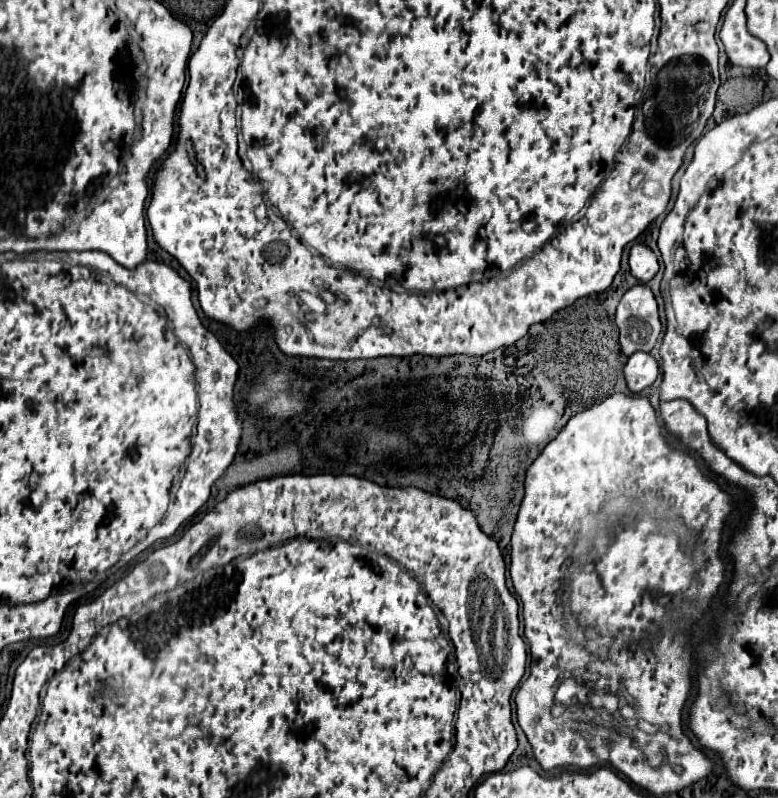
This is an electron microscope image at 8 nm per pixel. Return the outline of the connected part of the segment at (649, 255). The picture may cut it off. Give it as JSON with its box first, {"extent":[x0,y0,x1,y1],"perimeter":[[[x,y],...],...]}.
{"extent":[629,243,659,283],"perimeter":[[[637,243],[637,245],[631,247],[629,267],[631,267],[631,275],[633,275],[637,281],[647,283],[647,281],[651,281],[651,279],[655,277],[657,269],[659,269],[659,263],[657,263],[655,253],[653,253],[649,247]]]}

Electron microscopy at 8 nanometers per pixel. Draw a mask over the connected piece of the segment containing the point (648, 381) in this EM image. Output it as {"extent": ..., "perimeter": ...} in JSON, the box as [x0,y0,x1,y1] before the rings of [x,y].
{"extent":[625,353,659,393],"perimeter":[[[633,353],[625,365],[625,381],[631,393],[639,393],[655,383],[659,375],[659,365],[649,353]]]}

